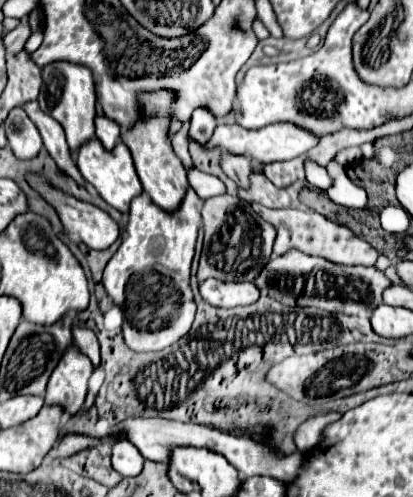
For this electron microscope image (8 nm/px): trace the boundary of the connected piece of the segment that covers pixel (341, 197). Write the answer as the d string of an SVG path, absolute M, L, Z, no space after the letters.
M331 160L331 162L327 164L327 172L329 172L331 180L333 180L331 188L327 190L327 196L329 196L333 202L337 202L337 204L341 204L341 206L347 206L347 208L365 208L367 192L365 192L363 188L355 186L355 184L347 178L343 166L335 166L335 160Z

